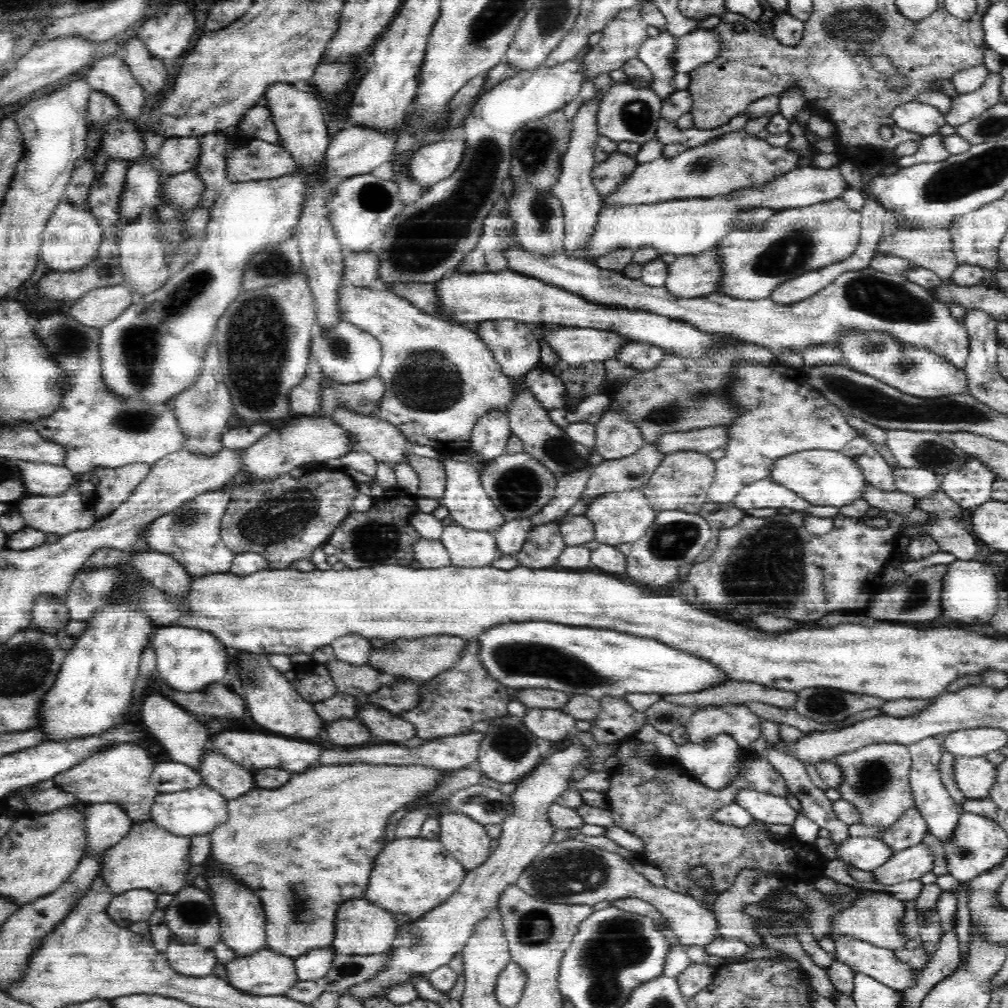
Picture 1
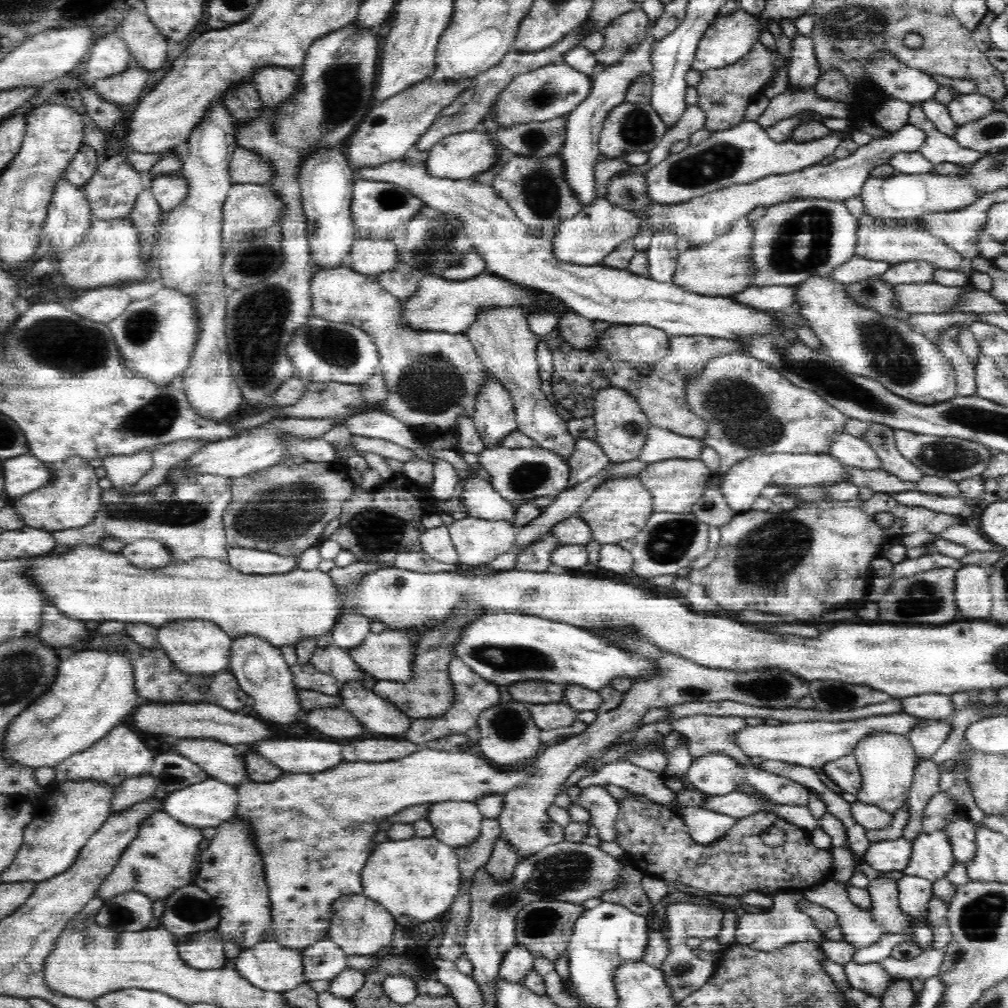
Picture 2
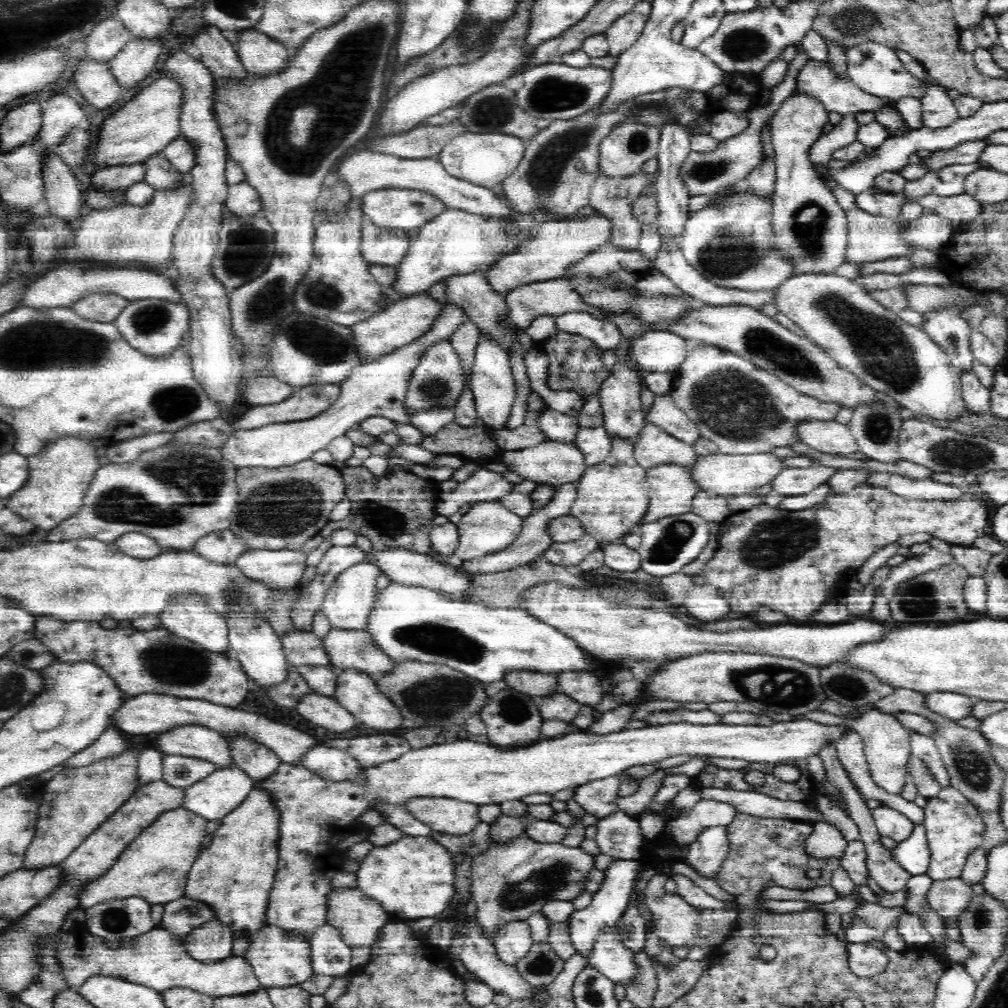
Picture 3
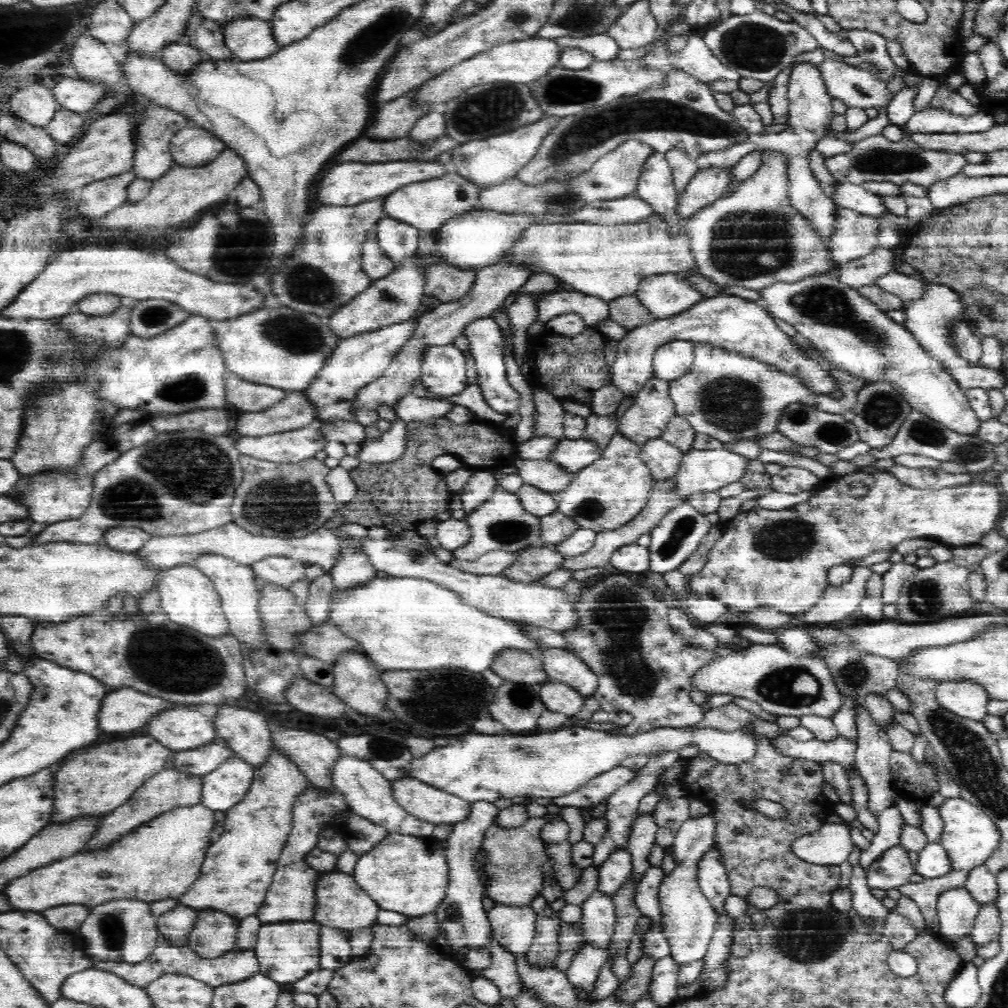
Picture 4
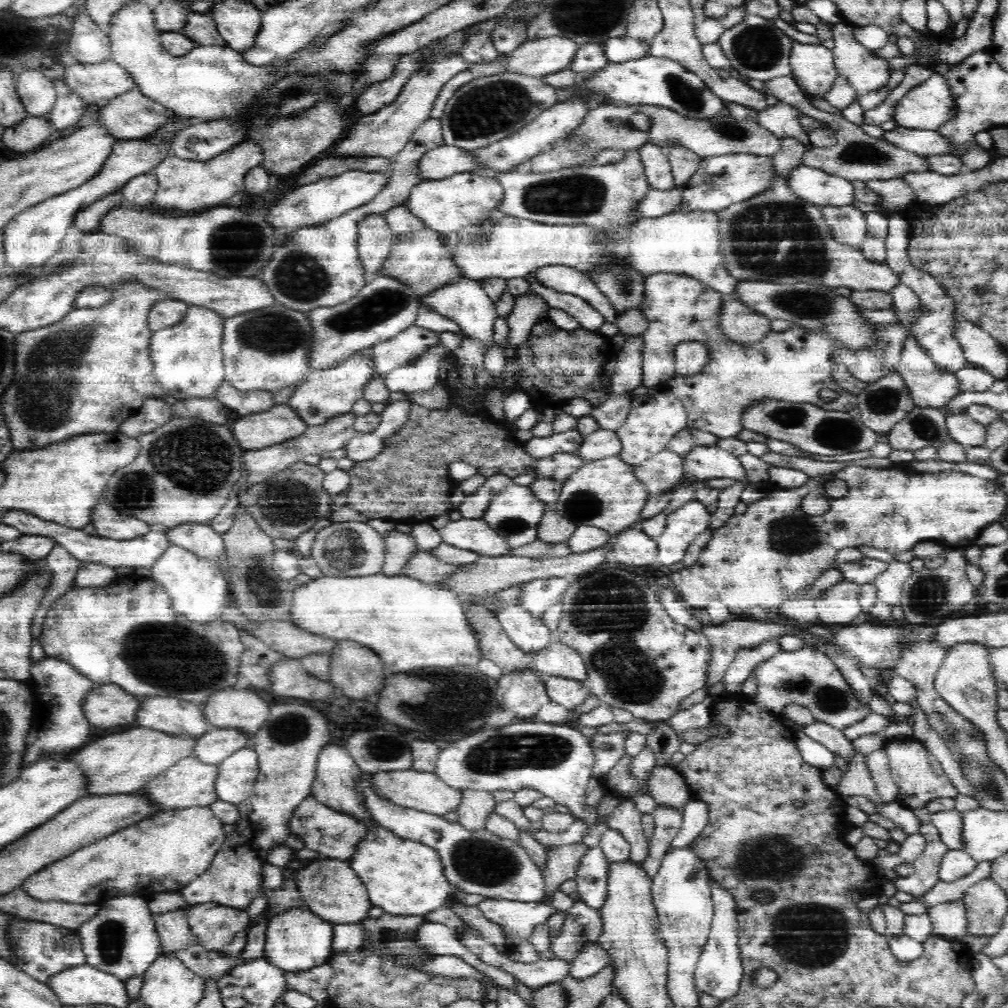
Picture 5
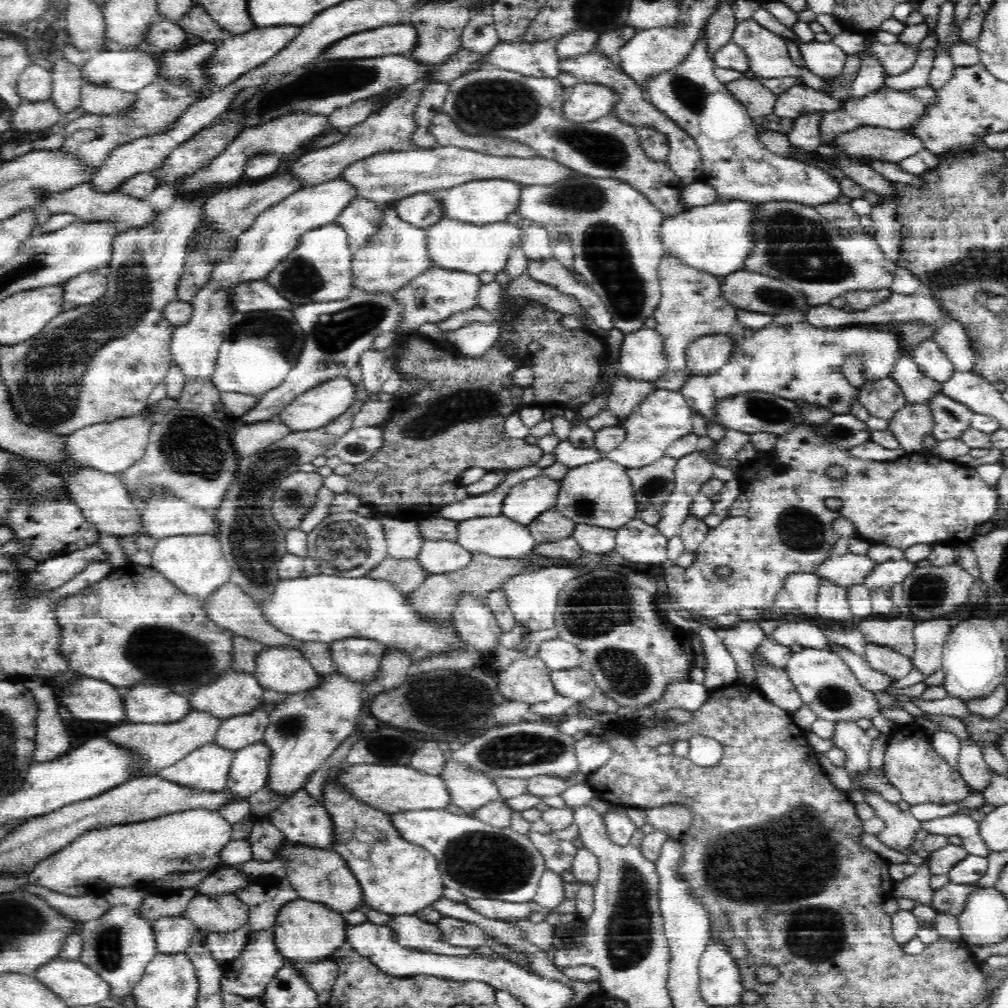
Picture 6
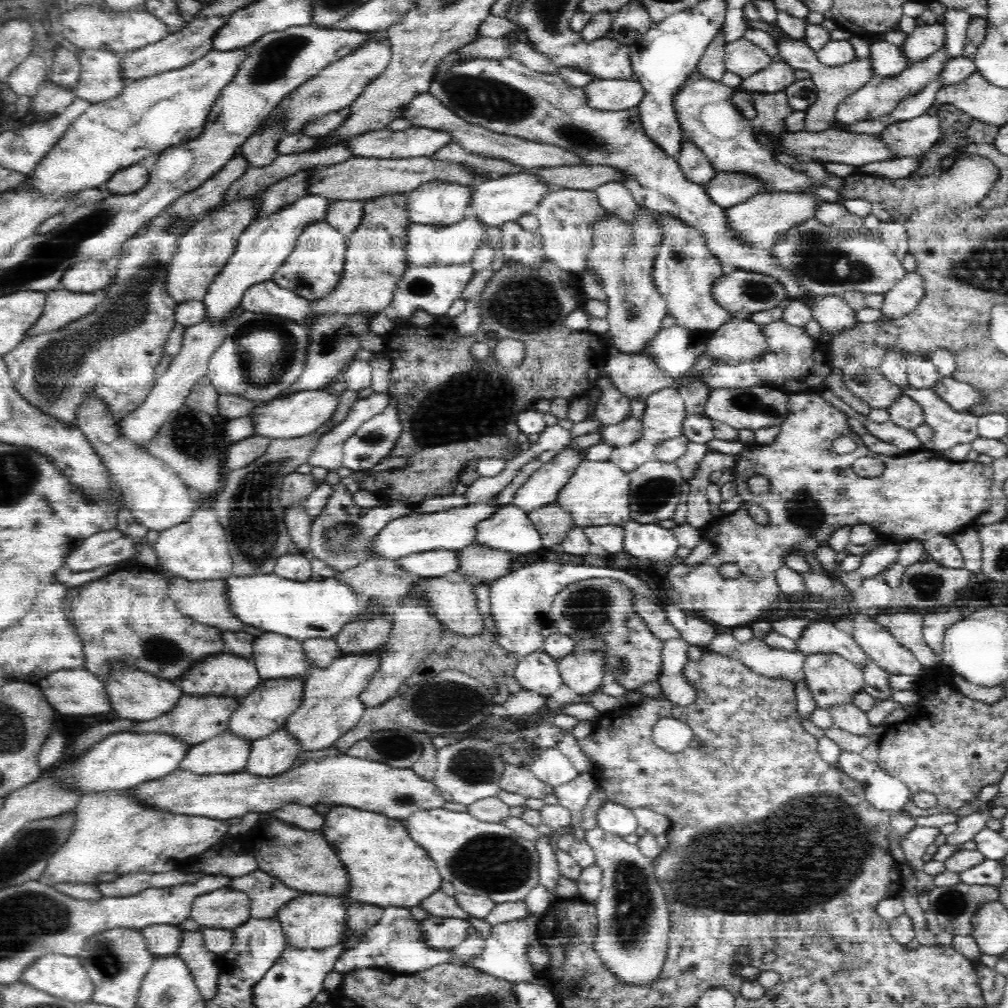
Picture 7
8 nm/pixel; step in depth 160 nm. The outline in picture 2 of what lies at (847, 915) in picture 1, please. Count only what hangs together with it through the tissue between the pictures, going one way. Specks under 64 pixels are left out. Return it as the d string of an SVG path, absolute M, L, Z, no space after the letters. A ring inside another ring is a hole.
M882 874L870 881L867 891L872 901L868 908L869 912L873 914L878 927L882 929L882 935L912 931L918 947L926 949L932 946L934 931L930 931L923 924L918 924L912 916L900 909L897 881L887 879Z

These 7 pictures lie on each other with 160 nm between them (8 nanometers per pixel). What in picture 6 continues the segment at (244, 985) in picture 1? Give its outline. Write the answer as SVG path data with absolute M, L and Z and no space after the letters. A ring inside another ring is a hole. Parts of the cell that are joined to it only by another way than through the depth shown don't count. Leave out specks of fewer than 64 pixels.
M298 898L279 909L272 930L277 948L285 960L316 962L328 958L338 947L347 942L347 926L344 914L318 901Z

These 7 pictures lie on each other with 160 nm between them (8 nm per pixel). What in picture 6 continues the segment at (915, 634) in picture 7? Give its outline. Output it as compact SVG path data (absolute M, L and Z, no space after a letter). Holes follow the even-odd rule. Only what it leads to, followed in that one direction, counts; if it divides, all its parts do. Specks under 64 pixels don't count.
M909 616L863 618L858 630L867 642L878 646L891 646L900 654L911 657L917 650L913 635L917 619Z

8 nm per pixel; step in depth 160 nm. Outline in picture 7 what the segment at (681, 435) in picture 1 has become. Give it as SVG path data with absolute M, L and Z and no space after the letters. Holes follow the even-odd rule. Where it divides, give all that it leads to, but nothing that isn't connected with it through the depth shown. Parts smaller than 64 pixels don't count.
M660 460L646 462L643 466L636 470L629 471L629 507L632 521L652 524L658 523L660 520L670 520L676 510L676 505L680 503L682 488L686 485L681 470L676 463L662 463Z

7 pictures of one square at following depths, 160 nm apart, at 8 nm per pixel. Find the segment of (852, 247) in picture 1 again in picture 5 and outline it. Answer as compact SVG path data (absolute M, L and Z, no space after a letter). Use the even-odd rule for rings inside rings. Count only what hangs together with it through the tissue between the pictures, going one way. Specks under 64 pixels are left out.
M794 41L791 44L791 74L806 96L825 98L834 80L838 78L833 52L822 44L803 44Z

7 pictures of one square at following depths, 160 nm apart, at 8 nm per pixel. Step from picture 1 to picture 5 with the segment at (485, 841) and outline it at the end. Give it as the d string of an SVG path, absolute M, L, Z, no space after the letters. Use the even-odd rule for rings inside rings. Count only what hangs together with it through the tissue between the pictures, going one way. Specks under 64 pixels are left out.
M414 768L390 770L390 772L372 772L367 778L367 784L372 787L372 792L375 792L376 796L388 803L430 812L435 816L443 816L447 812L457 812L463 798L460 791L450 788L450 785L433 772L419 771Z

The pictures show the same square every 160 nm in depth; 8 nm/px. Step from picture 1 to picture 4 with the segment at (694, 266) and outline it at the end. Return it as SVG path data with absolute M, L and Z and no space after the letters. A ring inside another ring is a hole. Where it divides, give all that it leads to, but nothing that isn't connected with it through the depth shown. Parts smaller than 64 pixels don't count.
M766 149L761 151L761 165L758 170L744 182L739 183L736 186L736 190L730 195L726 195L725 198L718 199L716 202L709 204L708 207L701 208L697 213L689 216L685 220L688 223L688 233L690 233L690 241L692 241L692 249L694 255L696 255L696 261L700 272L710 280L716 281L717 284L732 284L738 285L742 288L749 288L751 291L758 291L759 289L766 288L767 285L774 283L793 283L801 281L802 279L809 278L809 276L817 274L827 274L832 269L836 270L840 264L836 264L831 259L831 253L828 251L828 247L825 246L822 236L817 236L815 228L811 225L809 220L806 220L795 208L792 208L788 202L788 177L786 174L787 160L783 154L776 152L775 150Z

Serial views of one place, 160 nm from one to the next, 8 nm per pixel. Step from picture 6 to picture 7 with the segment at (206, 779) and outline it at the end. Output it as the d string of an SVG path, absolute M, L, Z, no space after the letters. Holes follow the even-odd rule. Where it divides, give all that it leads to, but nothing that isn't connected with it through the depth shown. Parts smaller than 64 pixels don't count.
M229 730L193 745L180 764L181 770L201 774L241 772L249 760L253 740Z

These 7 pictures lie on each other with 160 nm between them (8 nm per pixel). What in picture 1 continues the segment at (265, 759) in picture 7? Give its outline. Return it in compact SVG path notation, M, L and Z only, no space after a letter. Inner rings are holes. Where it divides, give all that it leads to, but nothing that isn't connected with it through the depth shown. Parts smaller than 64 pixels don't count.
M200 785L191 790L174 793L159 793L154 798L154 806L150 810L152 822L157 822L162 829L169 830L177 836L193 838L197 835L210 834L226 822L229 816L229 802L216 789L209 785Z

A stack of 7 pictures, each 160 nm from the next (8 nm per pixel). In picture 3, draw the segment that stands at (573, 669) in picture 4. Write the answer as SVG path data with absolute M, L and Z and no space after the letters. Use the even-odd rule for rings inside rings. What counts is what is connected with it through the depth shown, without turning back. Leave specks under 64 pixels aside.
M568 670L558 672L556 676L558 677L556 692L565 693L586 706L593 706L602 700L603 688L594 673Z

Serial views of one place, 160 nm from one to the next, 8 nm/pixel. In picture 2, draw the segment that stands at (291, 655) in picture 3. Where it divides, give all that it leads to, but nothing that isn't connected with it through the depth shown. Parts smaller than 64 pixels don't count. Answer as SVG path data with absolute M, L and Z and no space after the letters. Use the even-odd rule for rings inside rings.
M332 645L326 648L318 646L308 662L312 663L316 670L336 678L341 686L355 679L361 679L364 683L368 682L365 672L359 670L358 666L351 662L346 650L337 646Z

